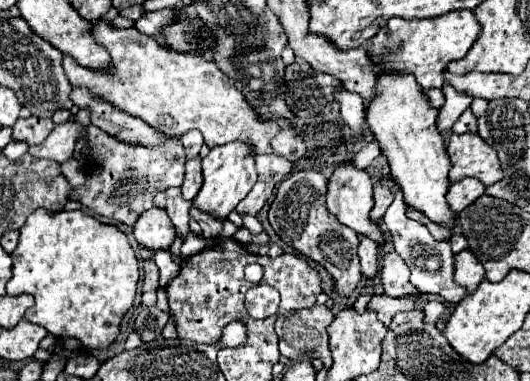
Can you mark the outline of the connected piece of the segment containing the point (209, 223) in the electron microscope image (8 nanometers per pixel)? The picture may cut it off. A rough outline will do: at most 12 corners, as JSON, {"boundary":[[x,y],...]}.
{"boundary":[[190,208],[190,216],[202,226],[206,238],[218,238],[222,222]]}

